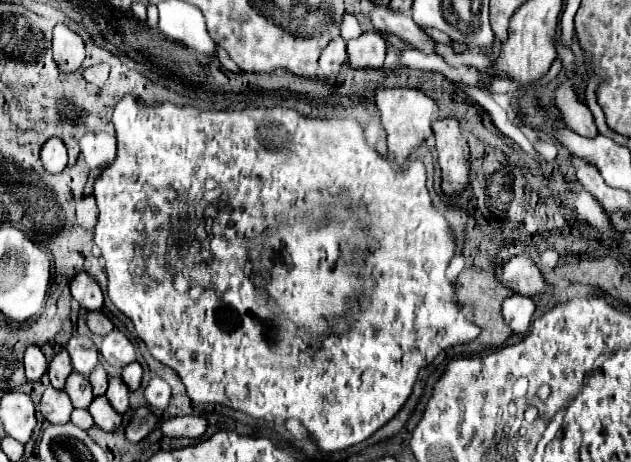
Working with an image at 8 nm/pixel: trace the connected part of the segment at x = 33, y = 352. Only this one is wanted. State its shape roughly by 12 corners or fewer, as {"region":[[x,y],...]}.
{"region":[[38,345],[26,347],[28,381],[40,381],[48,361]]}

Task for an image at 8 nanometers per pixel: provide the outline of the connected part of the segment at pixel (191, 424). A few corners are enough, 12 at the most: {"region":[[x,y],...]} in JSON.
{"region":[[198,413],[160,425],[168,437],[200,439],[208,419]]}

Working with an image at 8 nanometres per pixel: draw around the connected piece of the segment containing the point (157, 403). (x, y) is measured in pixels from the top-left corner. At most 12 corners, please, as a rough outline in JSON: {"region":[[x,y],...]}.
{"region":[[156,377],[144,389],[152,407],[166,409],[170,385]]}

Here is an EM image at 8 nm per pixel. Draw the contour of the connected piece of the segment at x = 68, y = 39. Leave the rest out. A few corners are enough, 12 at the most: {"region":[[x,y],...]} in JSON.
{"region":[[66,25],[54,27],[54,61],[74,73],[84,61],[84,41]]}

